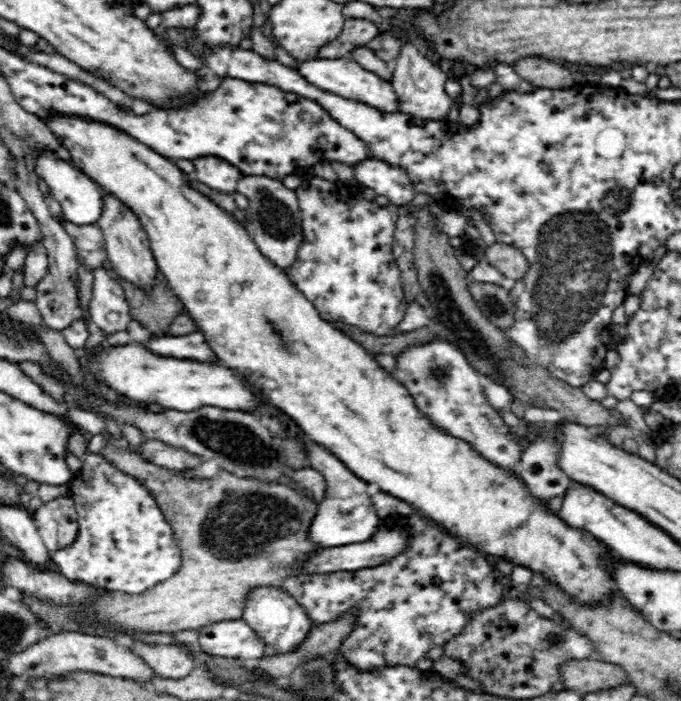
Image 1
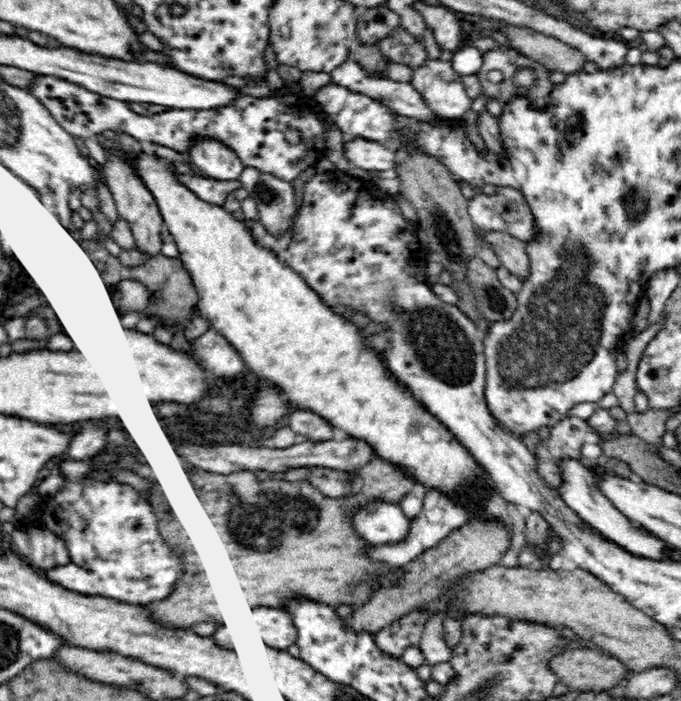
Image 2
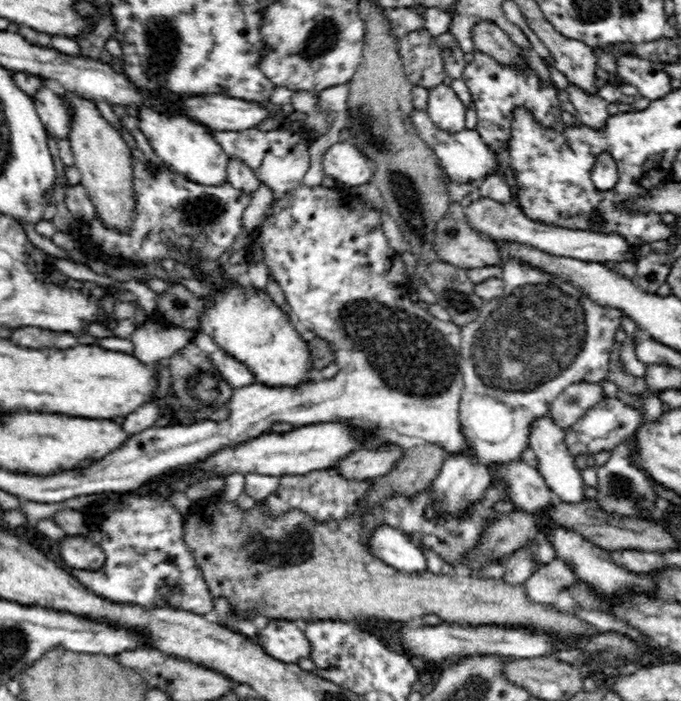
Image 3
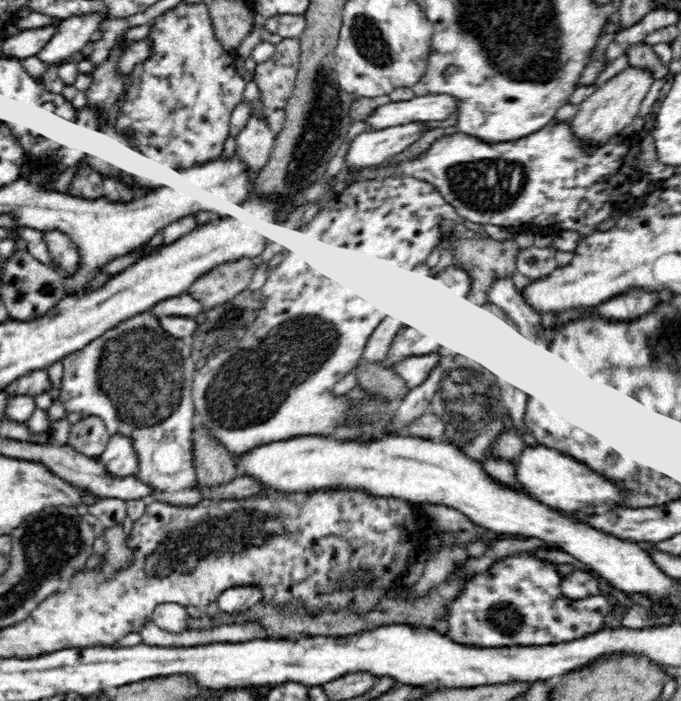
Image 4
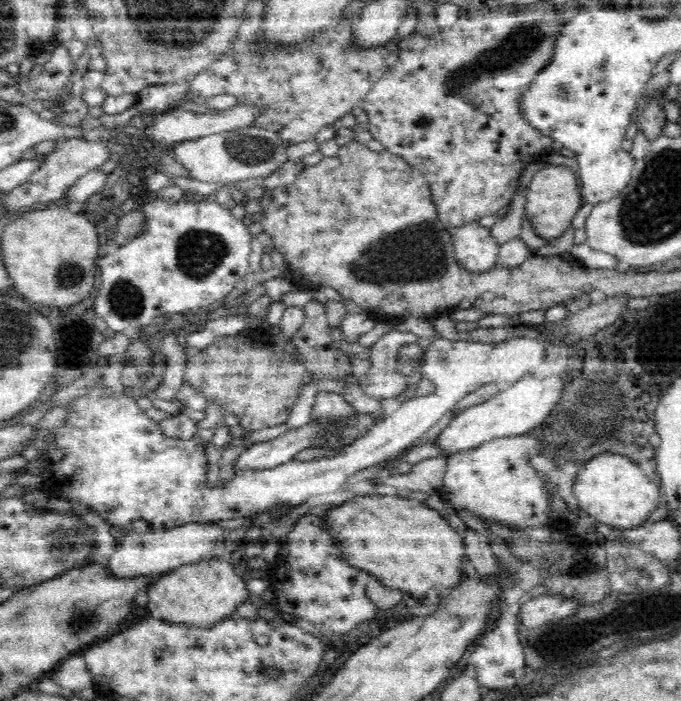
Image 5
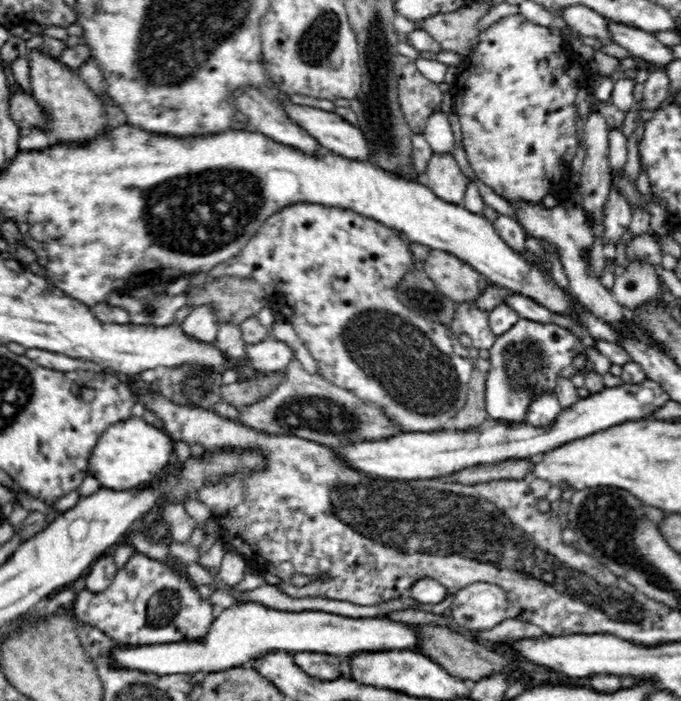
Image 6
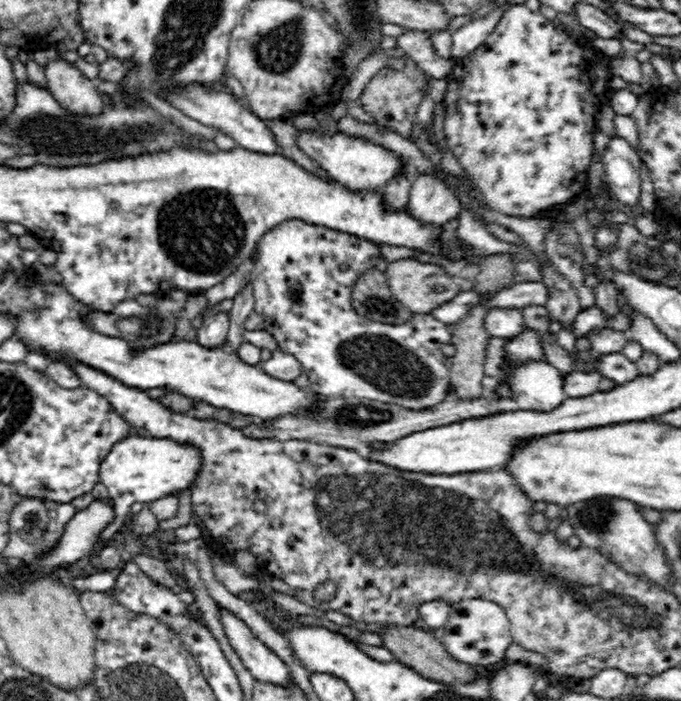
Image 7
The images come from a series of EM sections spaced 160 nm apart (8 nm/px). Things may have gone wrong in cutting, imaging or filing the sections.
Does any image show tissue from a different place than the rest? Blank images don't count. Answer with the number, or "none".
5

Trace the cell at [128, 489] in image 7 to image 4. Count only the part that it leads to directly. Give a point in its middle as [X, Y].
[561, 483]

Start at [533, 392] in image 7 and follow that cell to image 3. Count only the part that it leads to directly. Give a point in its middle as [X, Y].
[556, 464]

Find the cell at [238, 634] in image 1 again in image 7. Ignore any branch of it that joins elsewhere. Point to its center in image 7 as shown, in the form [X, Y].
[334, 693]

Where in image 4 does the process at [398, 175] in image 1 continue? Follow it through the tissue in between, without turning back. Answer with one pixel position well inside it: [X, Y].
[369, 148]

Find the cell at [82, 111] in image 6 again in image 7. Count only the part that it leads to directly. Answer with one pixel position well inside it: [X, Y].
[78, 95]

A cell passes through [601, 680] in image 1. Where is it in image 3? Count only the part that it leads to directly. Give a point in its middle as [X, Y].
[547, 678]

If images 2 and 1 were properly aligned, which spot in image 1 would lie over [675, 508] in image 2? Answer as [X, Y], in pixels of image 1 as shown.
[670, 500]

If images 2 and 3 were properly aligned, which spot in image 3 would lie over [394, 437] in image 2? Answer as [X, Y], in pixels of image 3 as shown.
[380, 450]

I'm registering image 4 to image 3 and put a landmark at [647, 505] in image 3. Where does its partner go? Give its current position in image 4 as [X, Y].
[23, 535]

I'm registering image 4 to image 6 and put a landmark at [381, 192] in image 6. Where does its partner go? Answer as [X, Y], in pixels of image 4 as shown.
[319, 187]

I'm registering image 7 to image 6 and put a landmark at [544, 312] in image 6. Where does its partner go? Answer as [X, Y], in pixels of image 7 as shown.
[550, 306]

